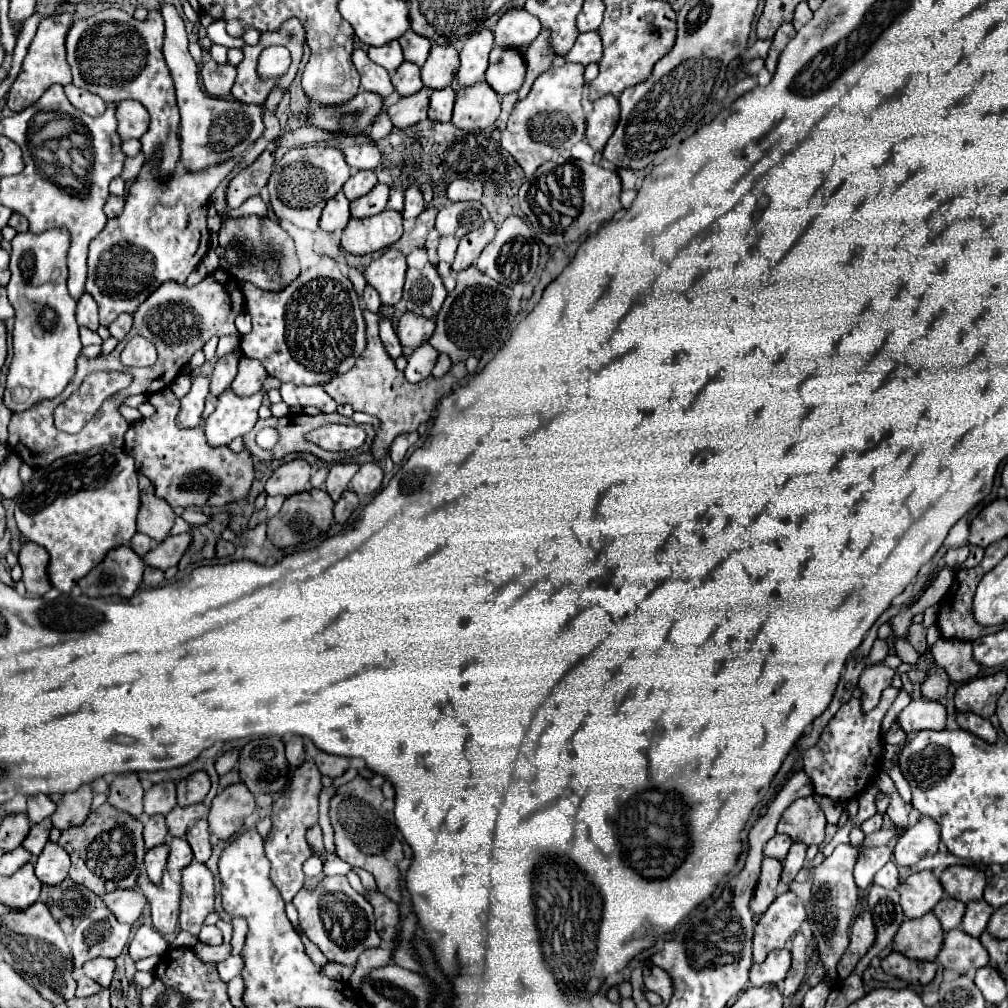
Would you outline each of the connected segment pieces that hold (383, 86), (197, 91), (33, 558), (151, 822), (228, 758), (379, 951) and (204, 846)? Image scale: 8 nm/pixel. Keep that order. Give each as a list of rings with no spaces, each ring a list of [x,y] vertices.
[[[357,48],[353,52],[353,64],[355,64],[357,72],[361,74],[361,86],[367,92],[379,94],[381,98],[391,96],[393,84],[391,84],[391,78],[387,74],[387,70],[383,70],[379,64],[371,62],[369,56],[367,56],[367,52],[363,48]]]
[[[169,2],[161,4],[161,14],[165,20],[165,44],[163,54],[175,84],[177,106],[181,112],[181,158],[185,170],[203,172],[209,166],[221,164],[225,160],[239,160],[241,154],[261,136],[263,132],[263,112],[259,106],[245,106],[243,102],[227,102],[221,98],[209,98],[197,84],[197,64],[187,50],[185,22],[177,8]]]
[[[23,542],[19,550],[19,566],[23,568],[23,584],[27,588],[27,594],[31,596],[43,596],[51,584],[47,580],[47,564],[49,554],[41,546],[33,542]]]
[[[155,814],[149,816],[145,822],[145,830],[143,830],[143,838],[145,838],[145,846],[153,848],[159,846],[167,840],[167,826],[165,826],[165,816]]]
[[[229,750],[229,752],[225,752],[223,756],[219,756],[217,762],[215,762],[217,774],[219,774],[219,776],[225,776],[225,774],[235,766],[237,758],[239,758],[239,750]]]
[[[367,948],[359,956],[359,960],[355,964],[355,972],[351,976],[351,984],[355,988],[359,988],[359,982],[361,982],[363,974],[367,974],[367,970],[371,970],[371,968],[379,968],[379,966],[389,964],[389,958],[391,958],[391,950],[387,950],[387,948],[385,950],[383,948]]]
[[[197,820],[189,830],[187,830],[187,842],[193,848],[195,860],[197,862],[205,862],[211,856],[211,832],[209,832],[209,824],[207,820]]]

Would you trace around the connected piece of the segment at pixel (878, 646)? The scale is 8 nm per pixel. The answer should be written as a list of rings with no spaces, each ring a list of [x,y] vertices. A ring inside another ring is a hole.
[[[875,640],[867,664],[873,664],[875,660],[877,660],[877,662],[883,662],[883,660],[887,658],[887,654],[889,654],[889,646],[887,646],[887,642],[885,642],[885,640]]]

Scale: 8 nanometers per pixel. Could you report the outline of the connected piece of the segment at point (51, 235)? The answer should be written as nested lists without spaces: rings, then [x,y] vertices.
[[[55,228],[43,234],[21,232],[11,240],[11,246],[11,282],[7,284],[7,292],[15,308],[15,328],[13,360],[7,372],[3,404],[17,414],[65,390],[77,372],[77,358],[83,346],[75,322],[77,300],[67,292],[67,230]]]

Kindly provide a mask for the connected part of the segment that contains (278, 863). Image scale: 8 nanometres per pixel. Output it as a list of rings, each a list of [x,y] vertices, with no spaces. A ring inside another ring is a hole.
[[[307,760],[303,766],[299,766],[295,770],[295,774],[291,776],[289,786],[279,794],[279,798],[273,802],[271,806],[271,830],[265,838],[265,856],[271,862],[271,872],[269,878],[275,884],[275,888],[279,890],[283,902],[291,902],[293,896],[303,888],[303,862],[311,856],[321,858],[323,862],[323,874],[325,876],[337,876],[337,874],[347,874],[351,870],[351,864],[343,862],[337,854],[327,852],[327,850],[315,850],[313,846],[307,844],[305,840],[305,832],[317,824],[319,818],[319,810],[317,810],[317,798],[321,792],[321,774],[317,770],[317,766]]]

